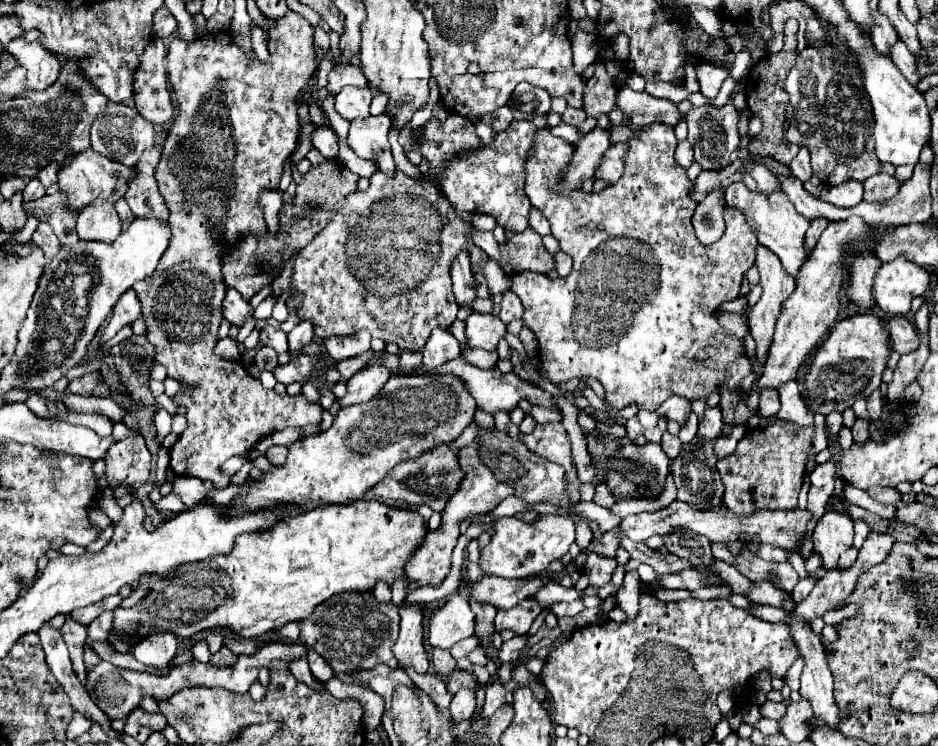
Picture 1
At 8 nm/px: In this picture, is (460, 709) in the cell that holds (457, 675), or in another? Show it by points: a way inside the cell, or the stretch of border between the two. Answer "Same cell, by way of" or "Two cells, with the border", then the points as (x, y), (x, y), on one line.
Two cells, with the border (453, 695), (456, 694), (456, 692), (458, 692), (458, 690), (461, 690), (462, 688), (477, 689)

